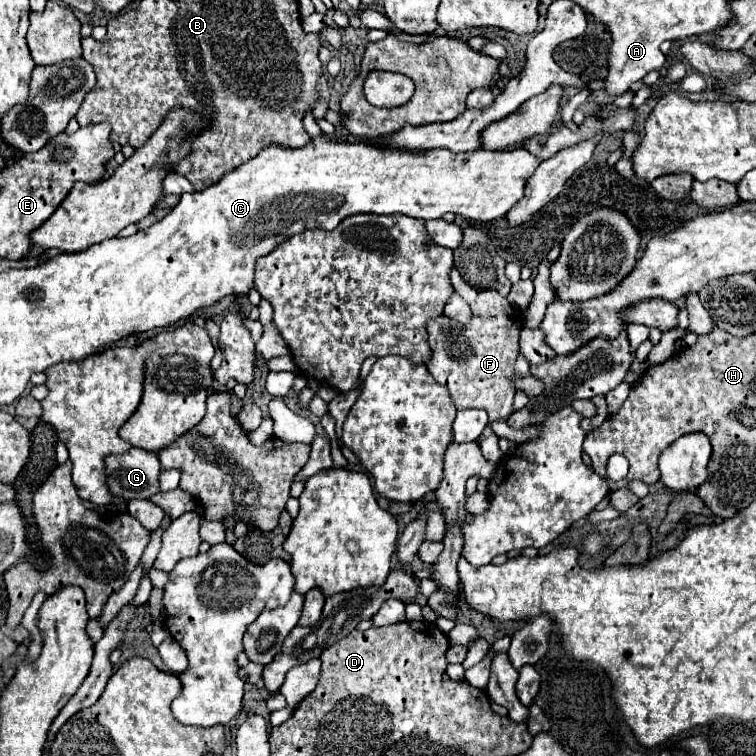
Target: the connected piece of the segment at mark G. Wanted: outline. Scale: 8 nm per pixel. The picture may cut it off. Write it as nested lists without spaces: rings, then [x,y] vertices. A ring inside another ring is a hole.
[[[131,447],[127,453],[105,457],[105,481],[113,495],[129,499],[147,499],[157,489],[161,463],[155,453]]]

